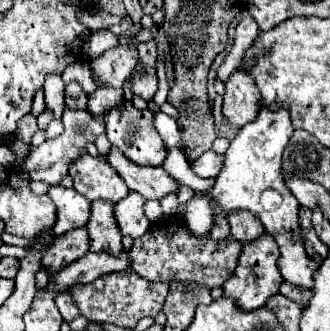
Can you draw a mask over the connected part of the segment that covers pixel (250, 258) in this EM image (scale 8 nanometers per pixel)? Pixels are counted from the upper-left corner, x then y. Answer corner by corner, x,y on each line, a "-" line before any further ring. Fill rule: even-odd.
261,234
257,242
251,242
249,246
243,246
243,252
239,256
239,264
229,280
225,280
223,296
233,298
241,310
257,310
265,306
265,302
279,292
283,278
277,266
277,244
269,234

